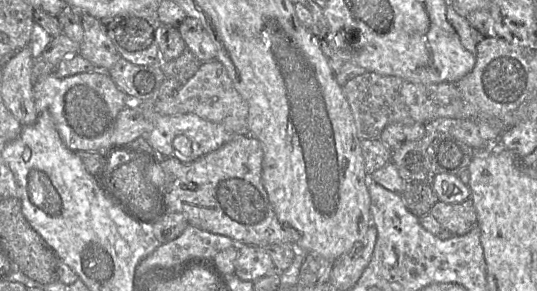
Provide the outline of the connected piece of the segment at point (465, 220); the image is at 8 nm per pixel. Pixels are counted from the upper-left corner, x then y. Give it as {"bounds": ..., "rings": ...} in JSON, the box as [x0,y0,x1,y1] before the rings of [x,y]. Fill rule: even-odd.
{"bounds":[430,199,477,236],"rings":[[[471,199],[461,203],[438,201],[430,210],[432,215],[453,236],[463,236],[477,224],[477,213]]]}

